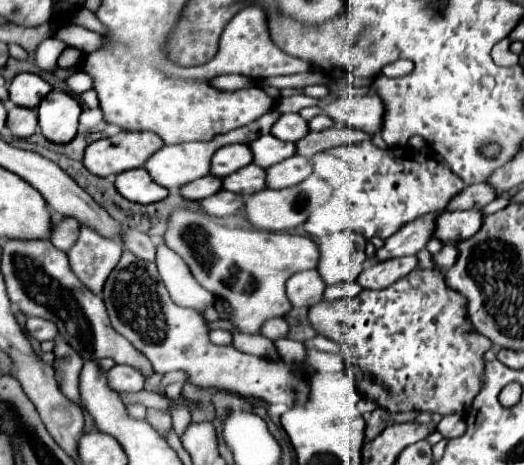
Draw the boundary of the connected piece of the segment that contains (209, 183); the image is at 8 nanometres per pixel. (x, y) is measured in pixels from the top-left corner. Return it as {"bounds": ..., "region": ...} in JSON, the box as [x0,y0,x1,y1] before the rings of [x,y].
{"bounds":[181,174,223,200],"region":[[[209,174],[209,176],[203,176],[203,178],[183,186],[181,194],[187,200],[203,200],[203,198],[209,198],[209,196],[217,194],[221,188],[223,188],[223,180]]]}

